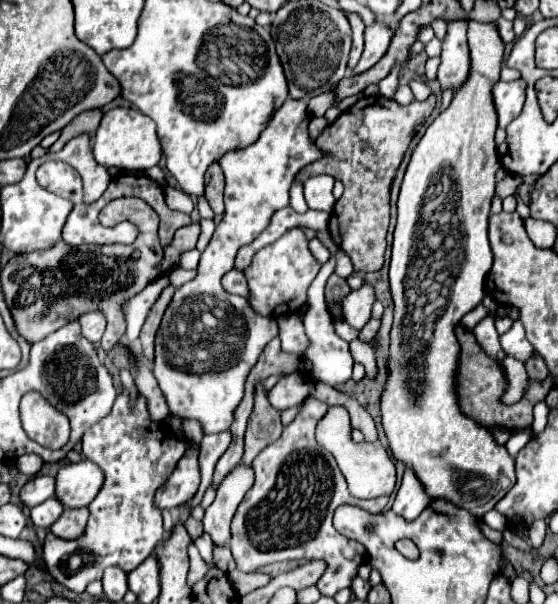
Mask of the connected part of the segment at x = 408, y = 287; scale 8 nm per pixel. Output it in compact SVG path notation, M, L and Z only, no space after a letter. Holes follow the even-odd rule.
M469 20L467 38L471 50L471 74L461 84L459 92L455 92L451 104L433 120L417 144L399 192L399 216L389 268L395 320L389 346L389 378L381 396L381 416L393 456L415 470L429 496L447 498L455 506L469 510L475 518L483 518L515 484L515 462L505 446L495 444L487 428L463 416L457 406L455 370L459 366L459 342L453 328L469 310L481 304L485 296L485 276L493 264L493 254L487 240L487 222L491 200L495 196L495 174L501 164L495 146L497 110L491 90L499 80L505 44L495 22ZM427 190L435 194L435 222L423 220L423 204L429 204Z

